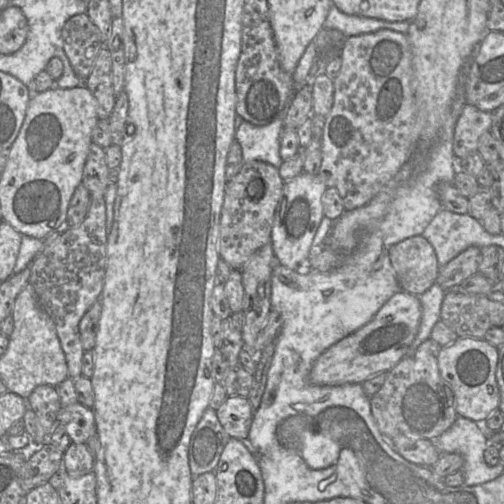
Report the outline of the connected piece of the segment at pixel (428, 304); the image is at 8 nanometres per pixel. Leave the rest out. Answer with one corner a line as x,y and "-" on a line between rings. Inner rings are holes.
435,283
419,296
422,308
420,327
407,354
413,353
421,343
430,337
432,328
440,320
441,304
445,292
438,283

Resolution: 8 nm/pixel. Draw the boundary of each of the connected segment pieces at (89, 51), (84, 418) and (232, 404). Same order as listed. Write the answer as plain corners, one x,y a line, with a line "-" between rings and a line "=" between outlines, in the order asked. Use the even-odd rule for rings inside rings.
87,13
77,14
66,21
62,29
62,39
73,70
85,81
104,46
99,29
=
79,402
62,407
57,415
57,423
65,428
71,441
76,444
85,443
97,432
93,410
=
227,396
216,414
230,438
247,441
253,419
251,404
247,397

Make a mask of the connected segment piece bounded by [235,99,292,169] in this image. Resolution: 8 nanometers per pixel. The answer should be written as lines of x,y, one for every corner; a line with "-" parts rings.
288,99
277,118
267,125
256,126
243,121
235,131
235,140
240,144
244,162
259,160
279,168
283,162
280,157
280,140
284,129
283,120
292,101

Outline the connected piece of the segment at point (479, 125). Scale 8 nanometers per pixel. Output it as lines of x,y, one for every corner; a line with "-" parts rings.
466,103
454,131
453,152
456,158
462,159
477,152
479,138
490,130
491,124
491,112

